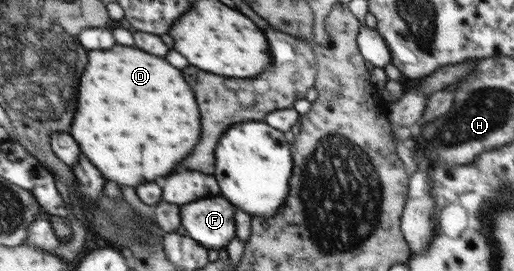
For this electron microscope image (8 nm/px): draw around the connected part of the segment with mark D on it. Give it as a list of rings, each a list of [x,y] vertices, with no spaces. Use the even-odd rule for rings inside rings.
[[[116,45],[112,51],[90,53],[86,77],[80,81],[80,111],[76,113],[72,135],[106,179],[132,187],[172,175],[176,167],[192,155],[202,135],[202,115],[196,93],[180,69],[142,49]]]

